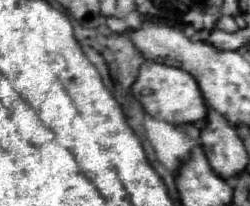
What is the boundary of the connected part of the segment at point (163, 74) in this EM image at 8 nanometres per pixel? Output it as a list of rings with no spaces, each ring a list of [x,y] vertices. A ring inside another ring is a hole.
[[[146,60],[140,66],[138,76],[136,76],[134,84],[130,86],[130,92],[142,104],[144,112],[148,112],[152,118],[166,120],[170,124],[200,122],[206,118],[206,112],[208,112],[196,80],[188,72],[184,72],[180,68],[166,66],[166,64],[158,64],[152,60]]]

